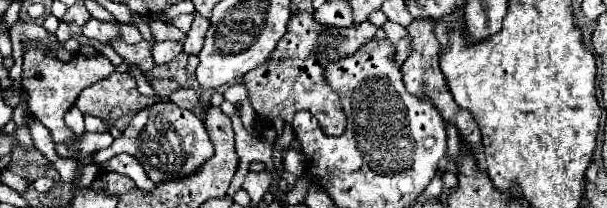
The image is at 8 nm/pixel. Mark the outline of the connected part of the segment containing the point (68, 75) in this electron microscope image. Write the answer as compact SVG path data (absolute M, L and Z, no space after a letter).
M36 44L36 46L30 46L24 50L22 86L30 94L30 98L28 98L30 114L36 116L52 132L56 142L68 142L74 138L74 130L66 126L64 114L74 106L78 94L86 86L108 78L112 72L116 72L116 66L112 66L112 62L100 54L92 56L92 58L76 54L76 58L72 58L70 62L60 62L58 58L46 56L46 52L48 52L48 48L44 44Z

